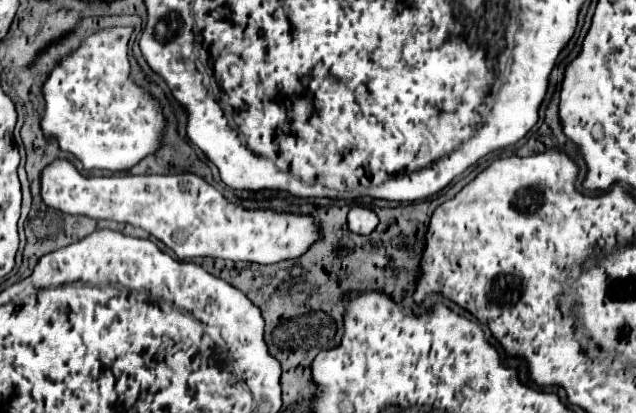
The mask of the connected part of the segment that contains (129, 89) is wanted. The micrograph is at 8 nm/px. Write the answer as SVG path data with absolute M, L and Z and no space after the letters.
M104 27L100 31L86 35L78 49L74 49L70 55L62 57L56 63L54 71L48 75L48 79L42 85L42 95L46 105L40 127L44 137L58 141L60 151L72 153L86 171L90 169L130 171L144 157L154 155L162 147L162 133L166 127L162 107L146 87L136 85L130 79L132 67L128 61L128 39L132 31L134 31L132 27Z

